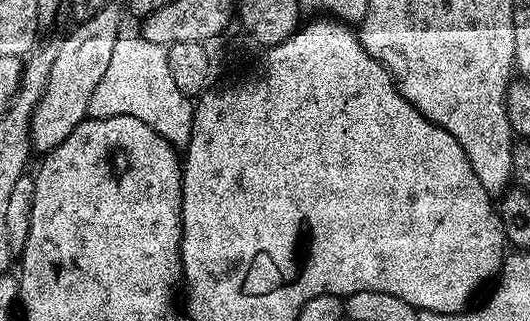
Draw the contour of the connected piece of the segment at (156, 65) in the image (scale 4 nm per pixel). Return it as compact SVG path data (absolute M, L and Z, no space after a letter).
M121 37L117 45L113 45L113 58L105 68L105 77L101 77L93 97L89 97L87 113L92 119L118 115L137 117L137 121L145 121L145 125L152 127L176 149L186 148L189 137L195 130L192 100L183 95L181 89L177 89L177 81L173 81L173 73L169 73L167 48L153 45L141 37Z

